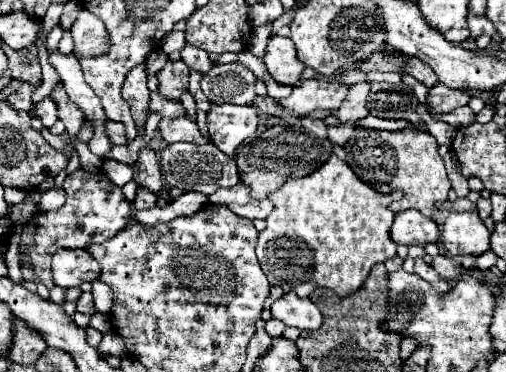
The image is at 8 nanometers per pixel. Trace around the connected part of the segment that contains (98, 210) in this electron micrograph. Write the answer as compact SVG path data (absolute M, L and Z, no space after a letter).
M78 168L64 182L66 190L66 204L56 212L36 214L22 230L20 240L20 254L26 258L28 264L34 266L40 280L46 288L54 286L51 262L52 254L58 248L86 248L90 244L106 242L108 238L116 236L128 222L132 220L132 202L126 200L120 186L111 182L101 171L86 172Z

